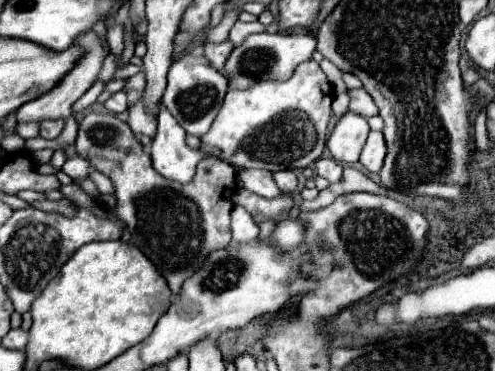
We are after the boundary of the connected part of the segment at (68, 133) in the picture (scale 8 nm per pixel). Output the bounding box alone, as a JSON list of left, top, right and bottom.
[16,31,106,147]

